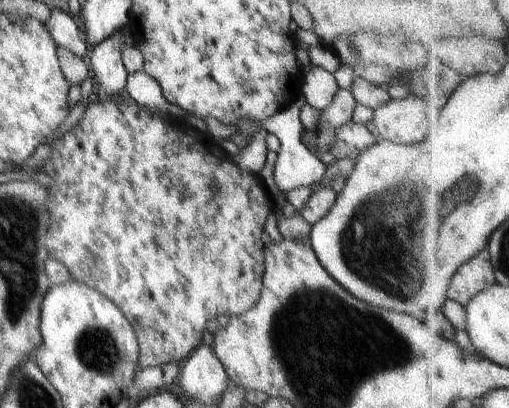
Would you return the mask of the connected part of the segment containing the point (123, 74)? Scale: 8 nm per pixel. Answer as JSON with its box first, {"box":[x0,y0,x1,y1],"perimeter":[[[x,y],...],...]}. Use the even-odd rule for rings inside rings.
{"box":[88,27,133,99],"perimeter":[[[123,27],[108,35],[89,53],[88,67],[95,84],[97,98],[112,99],[127,89],[129,73],[122,63],[121,47],[133,43],[131,29]]]}

